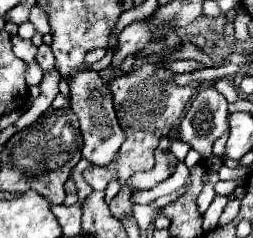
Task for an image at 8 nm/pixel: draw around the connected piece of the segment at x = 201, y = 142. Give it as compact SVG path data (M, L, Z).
M213 86L199 90L179 122L179 140L197 150L203 160L213 156L213 142L227 132L227 100Z

